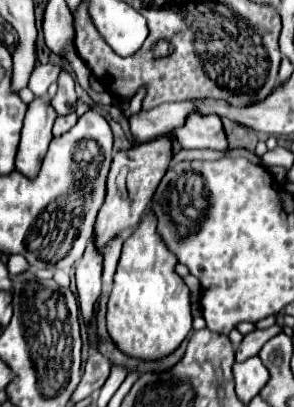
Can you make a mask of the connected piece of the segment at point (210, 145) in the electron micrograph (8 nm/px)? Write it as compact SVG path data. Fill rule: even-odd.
M191 113L183 127L173 131L183 149L227 149L227 135L219 115Z

